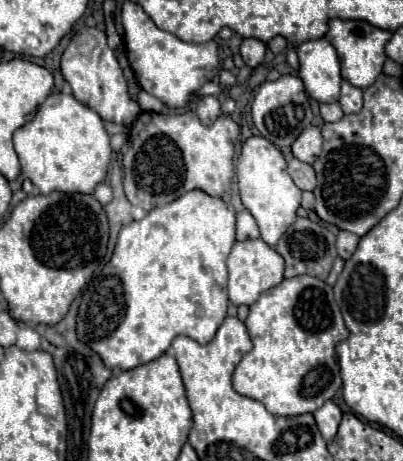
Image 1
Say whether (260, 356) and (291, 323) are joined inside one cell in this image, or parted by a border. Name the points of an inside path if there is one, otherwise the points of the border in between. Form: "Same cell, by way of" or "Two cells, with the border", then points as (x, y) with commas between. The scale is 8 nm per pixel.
Same cell, by way of (271, 352)

